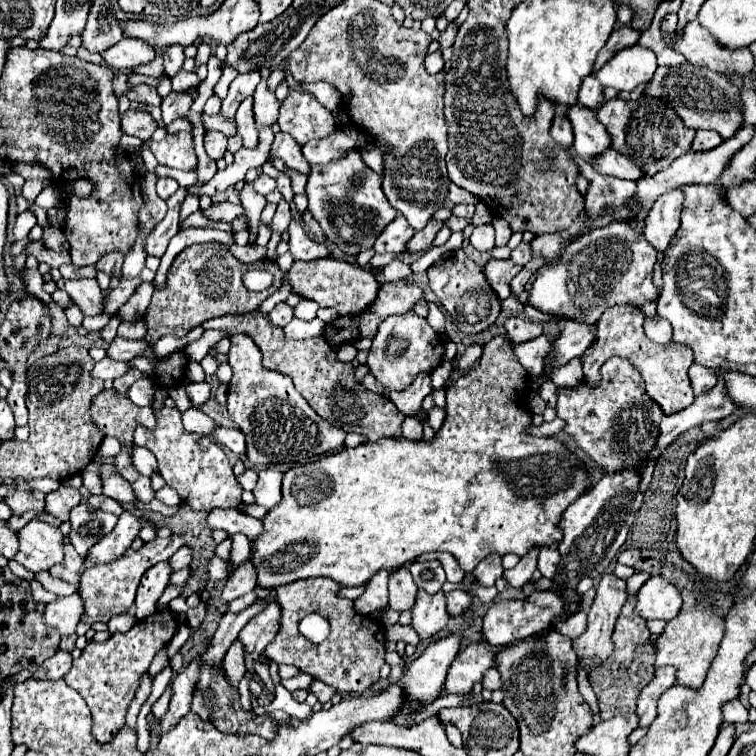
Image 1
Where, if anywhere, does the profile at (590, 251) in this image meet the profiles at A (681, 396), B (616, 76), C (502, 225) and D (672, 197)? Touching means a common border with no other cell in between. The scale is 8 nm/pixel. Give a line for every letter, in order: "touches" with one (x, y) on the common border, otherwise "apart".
A: touches (615, 306)
B: apart
C: apart
D: touches (648, 241)

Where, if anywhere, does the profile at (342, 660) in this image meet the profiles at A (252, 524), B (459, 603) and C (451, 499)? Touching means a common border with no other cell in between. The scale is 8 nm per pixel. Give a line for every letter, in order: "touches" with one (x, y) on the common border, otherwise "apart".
A: apart
B: apart
C: touches (311, 577)

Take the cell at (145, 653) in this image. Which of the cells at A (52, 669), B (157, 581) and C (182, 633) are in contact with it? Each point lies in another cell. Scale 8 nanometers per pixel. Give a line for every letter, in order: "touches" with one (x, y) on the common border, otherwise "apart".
A: touches (69, 670)
B: touches (146, 617)
C: touches (174, 634)

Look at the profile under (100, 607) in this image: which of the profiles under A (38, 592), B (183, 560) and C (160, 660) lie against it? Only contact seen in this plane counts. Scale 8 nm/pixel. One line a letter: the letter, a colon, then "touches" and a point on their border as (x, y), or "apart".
A: apart
B: touches (175, 552)
C: apart

